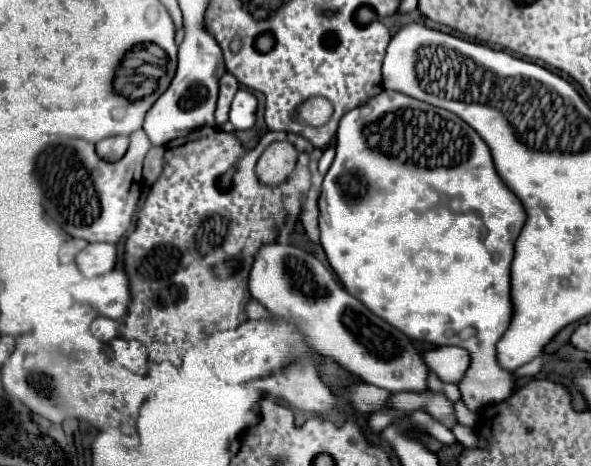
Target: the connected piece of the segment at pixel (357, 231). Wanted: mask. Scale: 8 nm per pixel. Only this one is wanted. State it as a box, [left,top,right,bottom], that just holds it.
[320,90,526,412]

